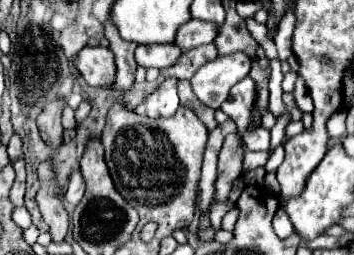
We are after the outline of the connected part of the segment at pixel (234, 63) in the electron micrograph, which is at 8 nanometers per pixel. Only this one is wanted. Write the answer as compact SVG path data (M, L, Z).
M229 53L223 57L205 63L195 77L191 79L193 93L201 103L211 109L219 109L219 105L227 99L229 89L247 77L249 73L249 57L245 53Z

